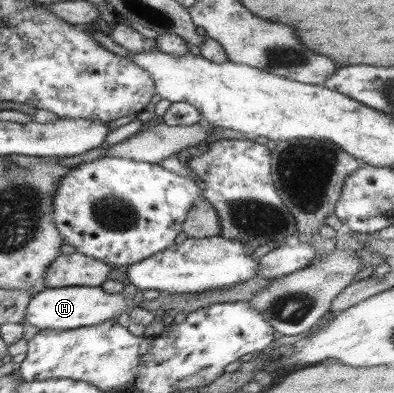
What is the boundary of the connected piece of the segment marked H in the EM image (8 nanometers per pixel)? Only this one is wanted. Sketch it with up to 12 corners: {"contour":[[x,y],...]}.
{"contour":[[48,287],[30,298],[26,323],[77,330],[115,320],[138,288]]}

